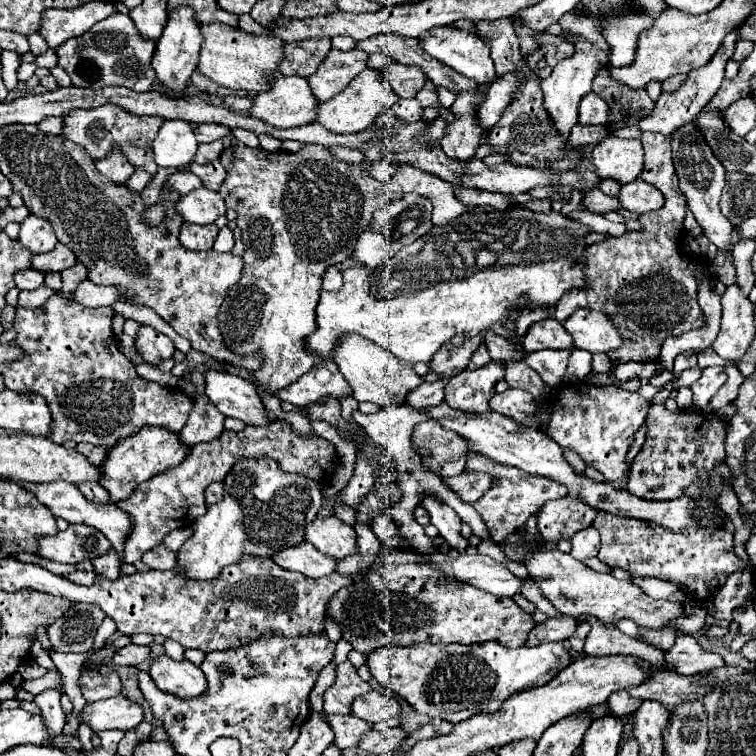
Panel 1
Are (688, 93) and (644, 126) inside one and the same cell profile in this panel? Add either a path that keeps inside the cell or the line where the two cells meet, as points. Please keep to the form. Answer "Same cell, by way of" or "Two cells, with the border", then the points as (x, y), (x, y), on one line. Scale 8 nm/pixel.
Same cell, by way of (684, 94), (670, 121)

